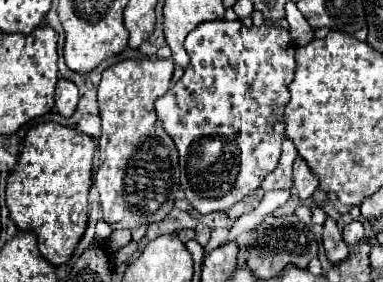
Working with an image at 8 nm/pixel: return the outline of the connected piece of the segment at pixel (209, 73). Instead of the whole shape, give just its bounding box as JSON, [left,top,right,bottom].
[156,21,294,213]

